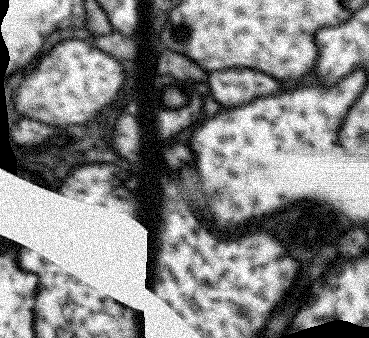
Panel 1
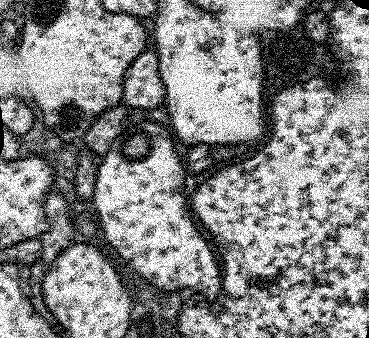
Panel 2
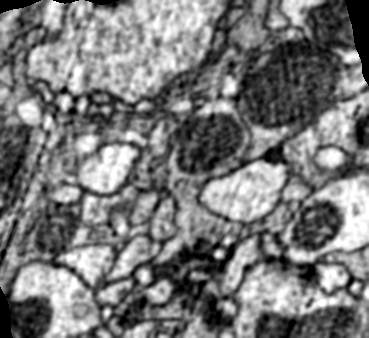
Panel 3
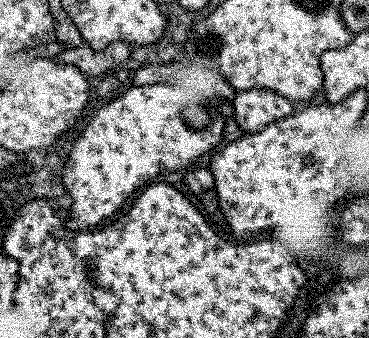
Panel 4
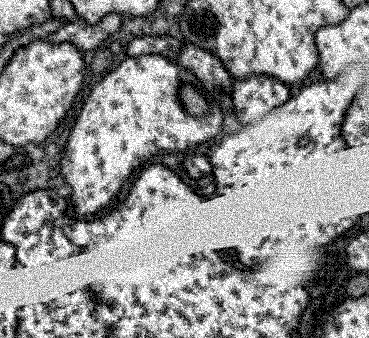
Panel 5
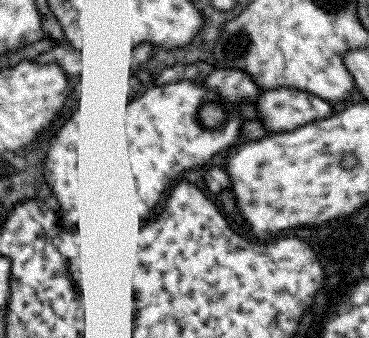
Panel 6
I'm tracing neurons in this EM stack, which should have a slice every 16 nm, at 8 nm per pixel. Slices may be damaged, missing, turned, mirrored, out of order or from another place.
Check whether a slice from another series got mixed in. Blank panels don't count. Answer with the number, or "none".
3

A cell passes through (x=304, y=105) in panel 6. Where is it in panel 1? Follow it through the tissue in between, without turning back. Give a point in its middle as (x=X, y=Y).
(x=231, y=88)

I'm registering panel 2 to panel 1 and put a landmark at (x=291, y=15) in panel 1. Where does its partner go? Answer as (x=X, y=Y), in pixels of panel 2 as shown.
(x=84, y=23)

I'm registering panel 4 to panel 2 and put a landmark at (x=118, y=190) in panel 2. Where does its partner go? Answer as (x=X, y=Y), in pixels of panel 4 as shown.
(x=148, y=109)

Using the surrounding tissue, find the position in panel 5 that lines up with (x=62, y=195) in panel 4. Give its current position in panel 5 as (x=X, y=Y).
(x=60, y=185)

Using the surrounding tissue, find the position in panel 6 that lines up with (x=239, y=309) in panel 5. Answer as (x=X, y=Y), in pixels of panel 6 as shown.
(x=257, y=283)

